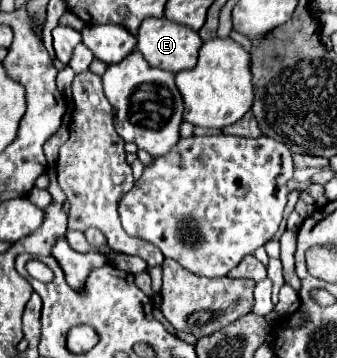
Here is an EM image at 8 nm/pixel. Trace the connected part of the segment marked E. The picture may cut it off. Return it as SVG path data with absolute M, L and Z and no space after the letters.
M144 18L138 28L136 40L138 40L136 48L142 52L144 60L148 60L148 64L152 64L156 68L164 68L174 74L180 70L194 68L196 58L198 58L198 50L202 46L202 40L196 30L186 28L182 24L176 24L168 18Z

